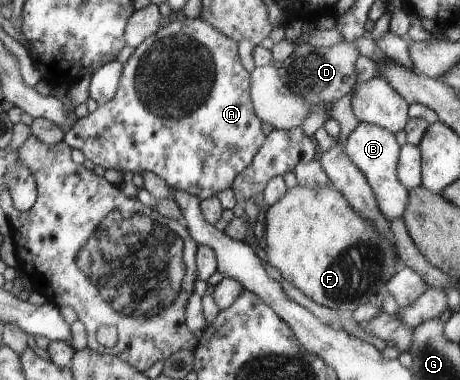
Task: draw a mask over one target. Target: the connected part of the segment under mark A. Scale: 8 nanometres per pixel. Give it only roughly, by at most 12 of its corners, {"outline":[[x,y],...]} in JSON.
{"outline":[[160,27],[63,136],[203,199],[264,146],[237,41]]}

